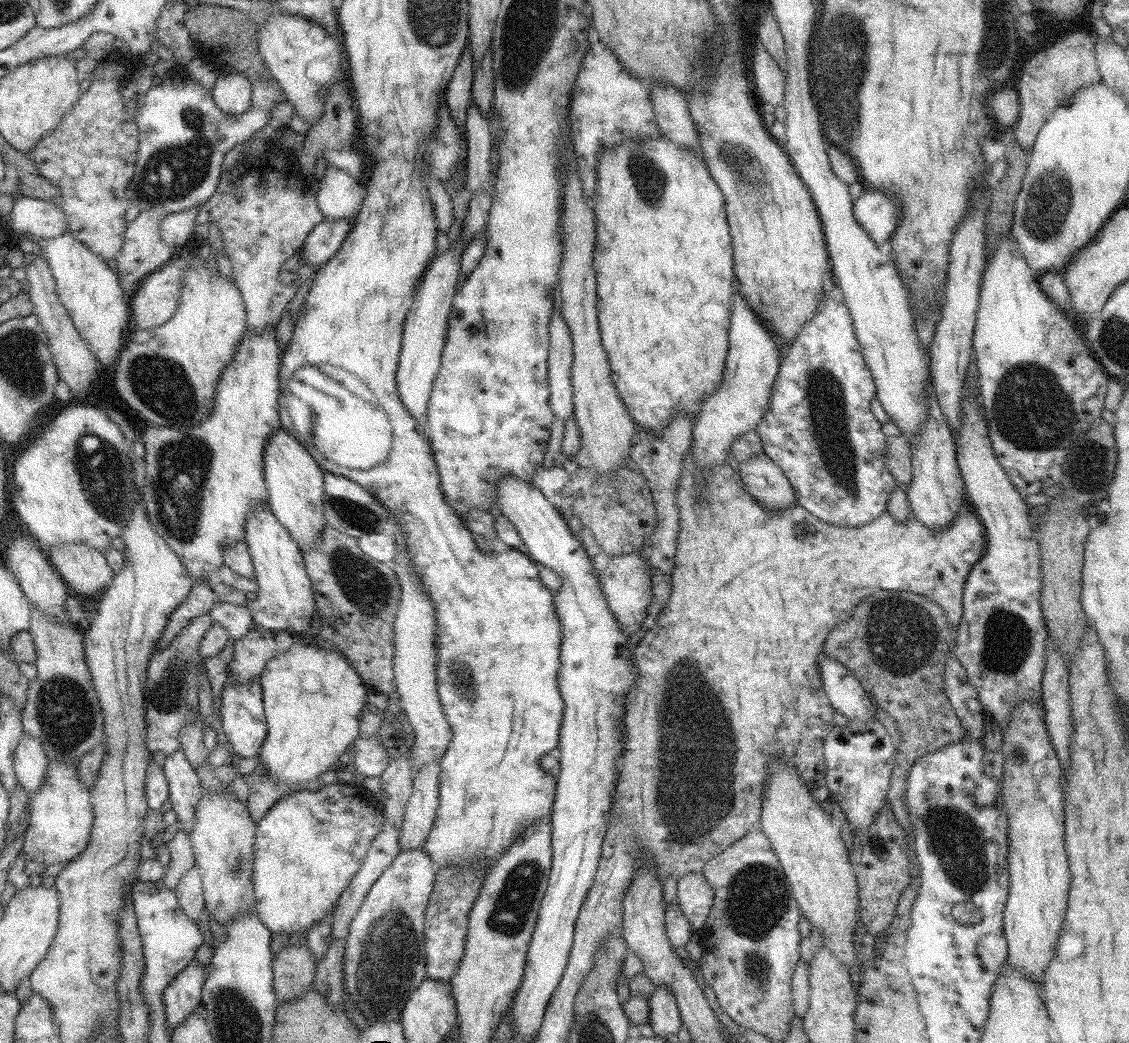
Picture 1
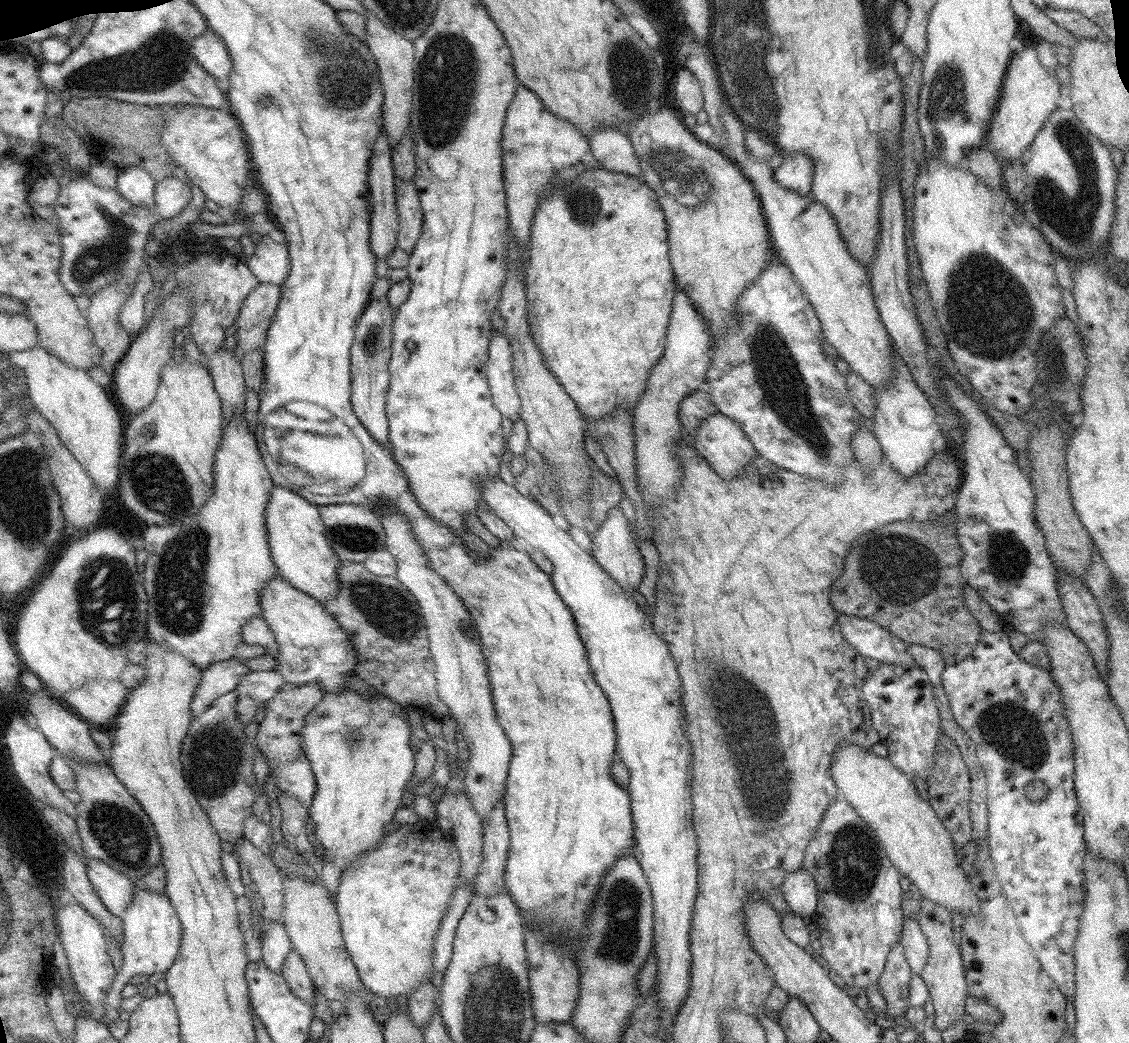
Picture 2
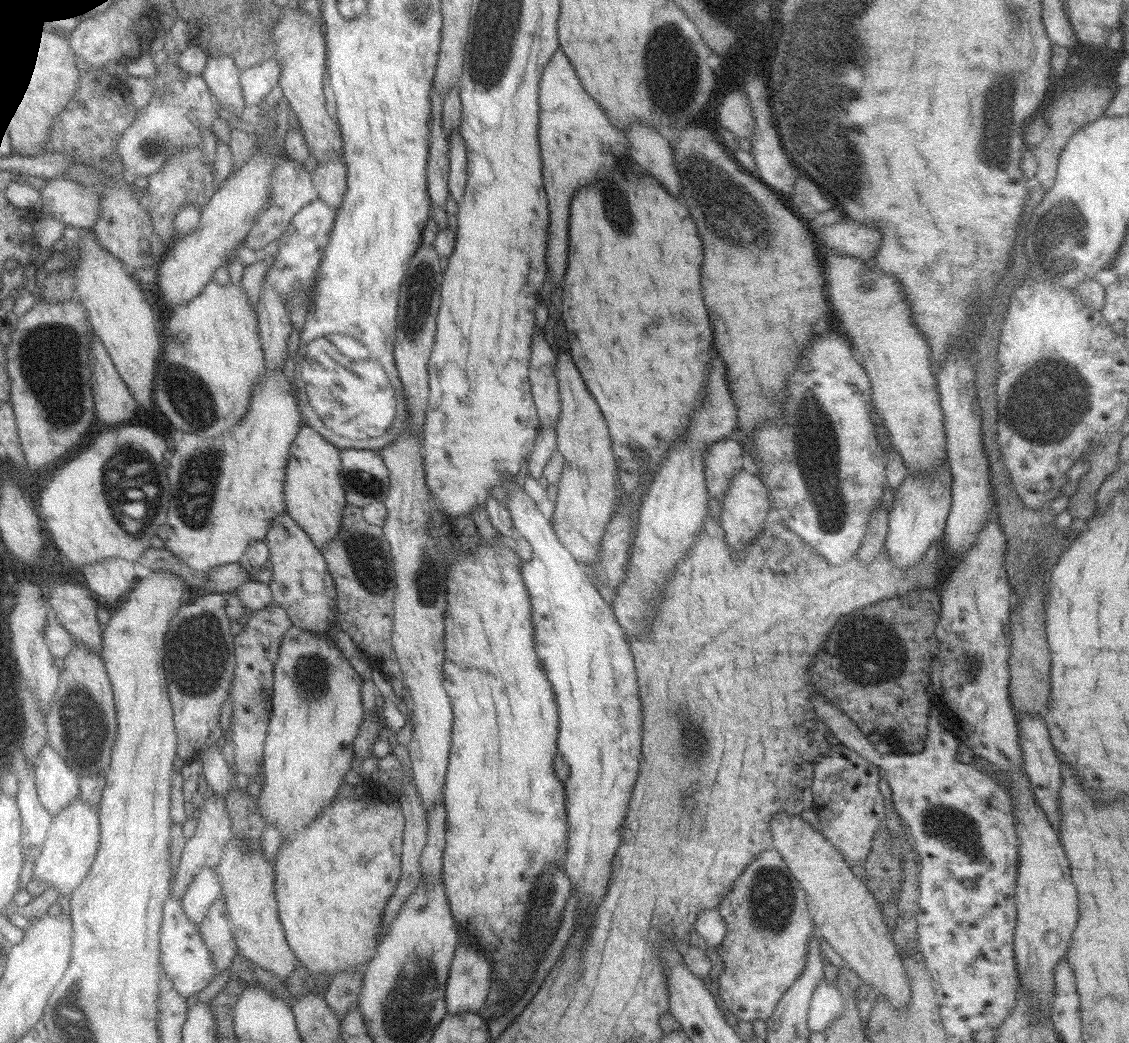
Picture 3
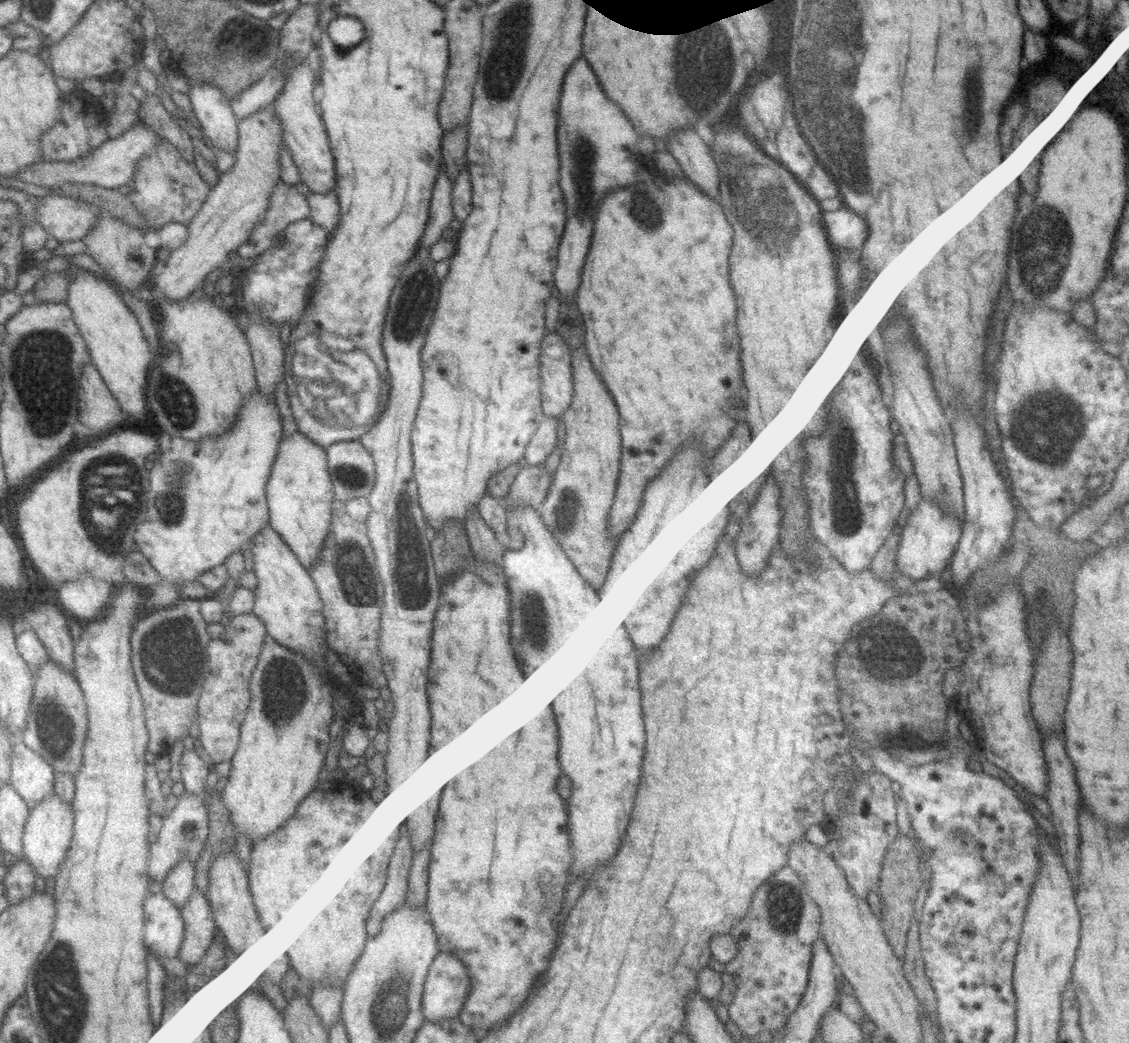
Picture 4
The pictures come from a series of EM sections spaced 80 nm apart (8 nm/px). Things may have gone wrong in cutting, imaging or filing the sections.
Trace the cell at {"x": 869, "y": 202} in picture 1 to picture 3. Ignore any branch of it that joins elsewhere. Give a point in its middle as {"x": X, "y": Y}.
{"x": 845, "y": 239}

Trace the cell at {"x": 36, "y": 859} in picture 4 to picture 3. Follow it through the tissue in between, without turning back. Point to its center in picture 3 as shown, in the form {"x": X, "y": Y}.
{"x": 69, "y": 853}

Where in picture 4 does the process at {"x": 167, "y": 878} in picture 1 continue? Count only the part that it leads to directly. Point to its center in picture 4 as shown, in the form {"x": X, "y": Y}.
{"x": 180, "y": 884}

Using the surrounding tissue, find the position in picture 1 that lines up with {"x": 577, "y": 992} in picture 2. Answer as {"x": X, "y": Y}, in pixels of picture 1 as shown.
{"x": 465, "y": 958}

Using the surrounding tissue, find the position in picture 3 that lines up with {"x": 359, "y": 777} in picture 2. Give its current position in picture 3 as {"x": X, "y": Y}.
{"x": 314, "y": 715}

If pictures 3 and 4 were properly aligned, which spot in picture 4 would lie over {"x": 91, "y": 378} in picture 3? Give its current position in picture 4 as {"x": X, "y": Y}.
{"x": 76, "y": 381}

